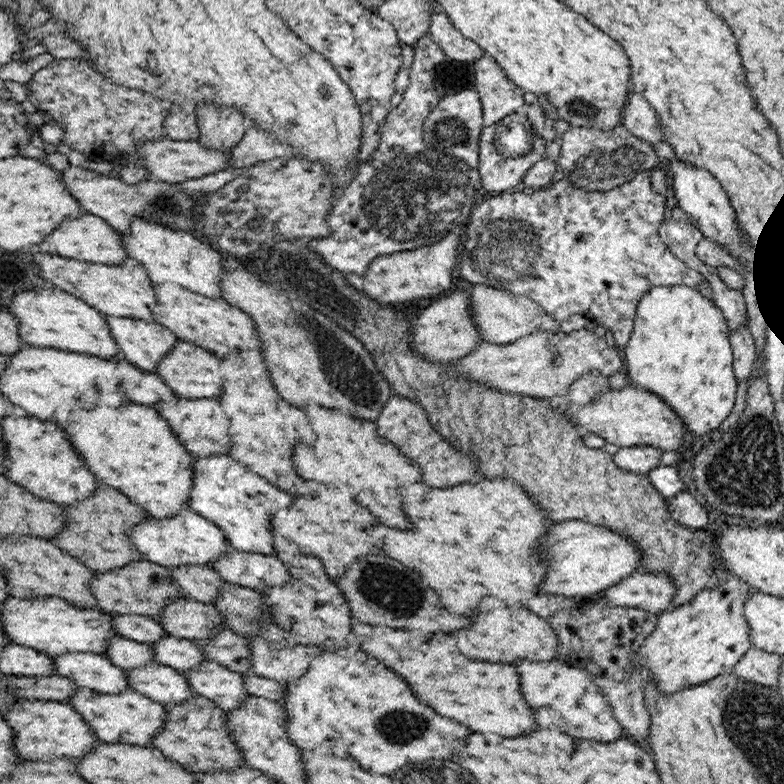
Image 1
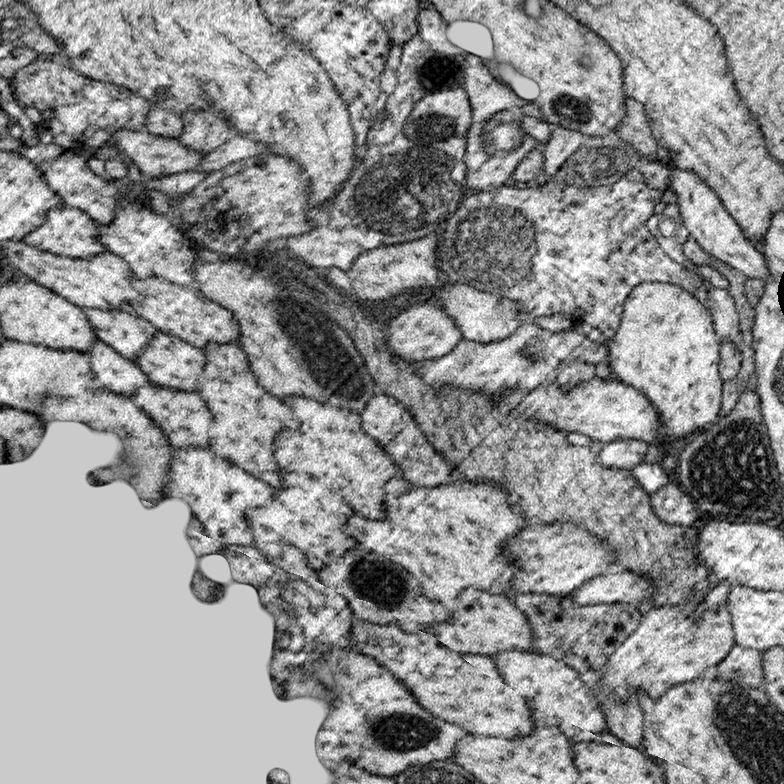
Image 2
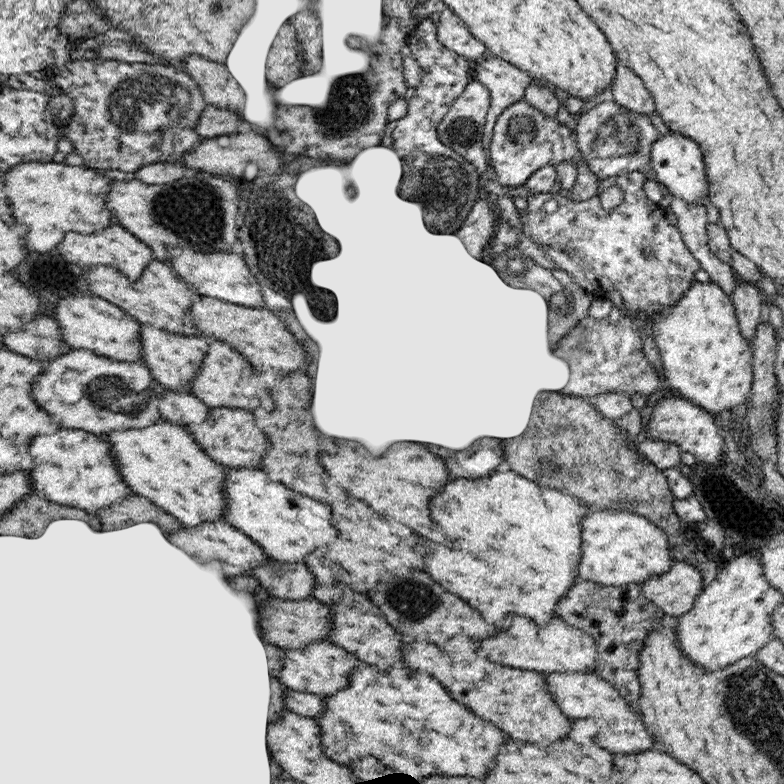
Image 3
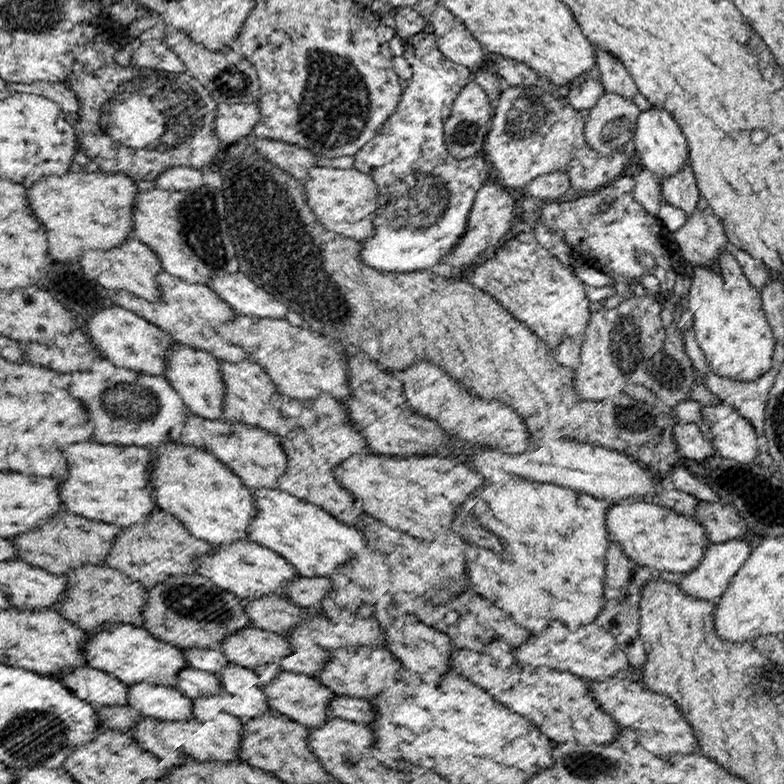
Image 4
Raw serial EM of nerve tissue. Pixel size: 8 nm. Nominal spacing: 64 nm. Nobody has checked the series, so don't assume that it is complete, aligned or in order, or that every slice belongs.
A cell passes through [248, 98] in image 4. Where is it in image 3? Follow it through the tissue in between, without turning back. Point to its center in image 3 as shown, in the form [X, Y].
[222, 86]

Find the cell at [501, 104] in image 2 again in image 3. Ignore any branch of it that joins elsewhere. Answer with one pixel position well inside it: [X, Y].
[507, 83]

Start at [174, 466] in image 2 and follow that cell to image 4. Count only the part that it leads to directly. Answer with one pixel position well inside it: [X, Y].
[313, 543]

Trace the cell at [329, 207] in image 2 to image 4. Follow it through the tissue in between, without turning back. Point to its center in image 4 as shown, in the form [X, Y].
[428, 196]

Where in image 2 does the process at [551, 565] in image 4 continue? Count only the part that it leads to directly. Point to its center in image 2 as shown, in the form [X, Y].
[448, 536]

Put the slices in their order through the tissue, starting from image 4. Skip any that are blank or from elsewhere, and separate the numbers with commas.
4, 3, 1, 2

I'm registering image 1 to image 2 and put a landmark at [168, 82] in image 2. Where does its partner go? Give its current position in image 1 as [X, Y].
[178, 87]

